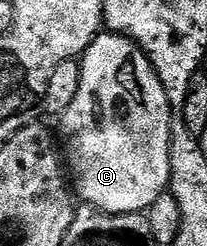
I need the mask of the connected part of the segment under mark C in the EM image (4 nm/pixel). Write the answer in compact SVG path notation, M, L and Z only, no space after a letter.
M108 31L98 33L97 38L91 42L89 48L85 50L80 58L80 63L79 95L75 95L75 103L71 103L71 107L67 107L67 111L62 113L59 118L61 133L65 136L63 153L67 158L72 180L75 182L76 196L80 200L81 197L85 200L82 202L88 203L90 206L106 213L145 213L151 207L151 203L155 203L155 199L159 199L159 195L166 193L169 188L169 149L173 141L171 139L173 137L173 121L175 125L175 114L167 103L167 93L163 91L163 83L159 83L159 75L155 75L155 71L151 67L145 52L130 37L121 37L117 33Z

